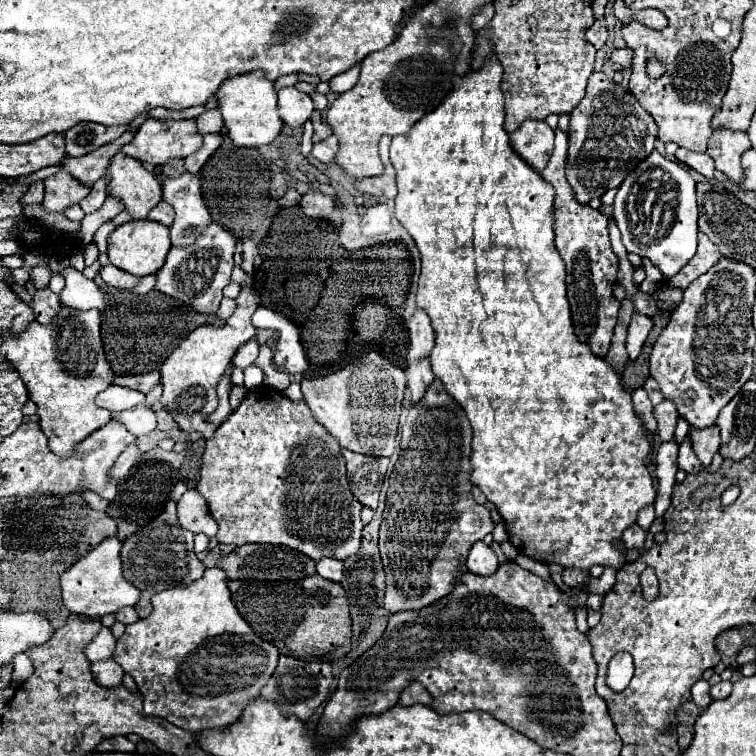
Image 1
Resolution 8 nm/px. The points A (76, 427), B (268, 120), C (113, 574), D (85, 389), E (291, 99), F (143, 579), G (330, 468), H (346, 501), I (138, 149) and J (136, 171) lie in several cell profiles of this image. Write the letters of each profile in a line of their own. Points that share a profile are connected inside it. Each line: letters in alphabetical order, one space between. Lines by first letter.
A D
B
C
E
F
G H
I
J

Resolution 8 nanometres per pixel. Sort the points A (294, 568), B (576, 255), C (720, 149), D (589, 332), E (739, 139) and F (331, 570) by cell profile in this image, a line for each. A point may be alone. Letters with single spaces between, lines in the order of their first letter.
A
B D
C E
F

